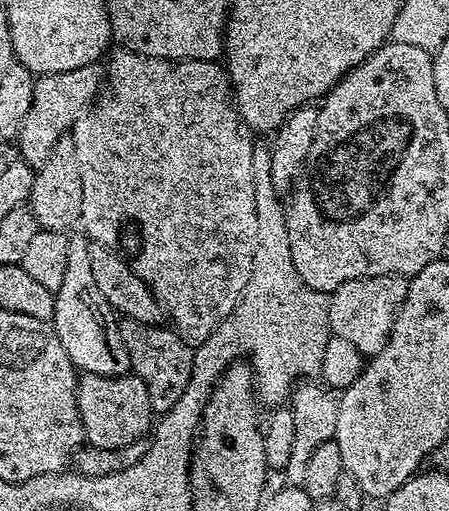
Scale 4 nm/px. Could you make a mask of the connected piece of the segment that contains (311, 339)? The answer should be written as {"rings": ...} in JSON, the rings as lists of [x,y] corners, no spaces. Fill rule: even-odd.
{"rings":[[[257,146],[254,150],[254,209],[258,209],[258,249],[254,253],[254,269],[250,273],[250,281],[246,285],[244,290],[244,296],[240,298],[239,303],[236,304],[236,308],[226,316],[214,328],[210,333],[210,337],[205,343],[199,344],[195,348],[192,357],[192,376],[190,377],[190,385],[186,385],[186,393],[182,393],[182,397],[178,397],[178,401],[166,412],[163,412],[159,416],[158,422],[154,427],[154,434],[150,439],[150,446],[146,457],[142,457],[143,463],[190,463],[194,455],[194,440],[197,438],[198,432],[200,430],[200,421],[204,417],[204,406],[208,403],[208,398],[212,396],[212,389],[216,386],[221,375],[232,366],[233,363],[237,362],[241,357],[248,357],[244,355],[252,355],[250,358],[251,366],[254,368],[254,374],[258,380],[258,395],[265,404],[268,403],[280,403],[289,398],[292,395],[294,388],[298,383],[301,382],[305,377],[312,377],[321,370],[321,363],[324,360],[324,350],[328,345],[330,338],[330,303],[327,298],[321,292],[310,289],[302,280],[298,277],[298,273],[294,269],[294,261],[292,260],[292,254],[288,248],[288,240],[285,238],[286,232],[284,226],[286,225],[286,203],[282,198],[280,191],[274,181],[271,180],[271,161],[272,161],[272,151],[267,147]]]}

